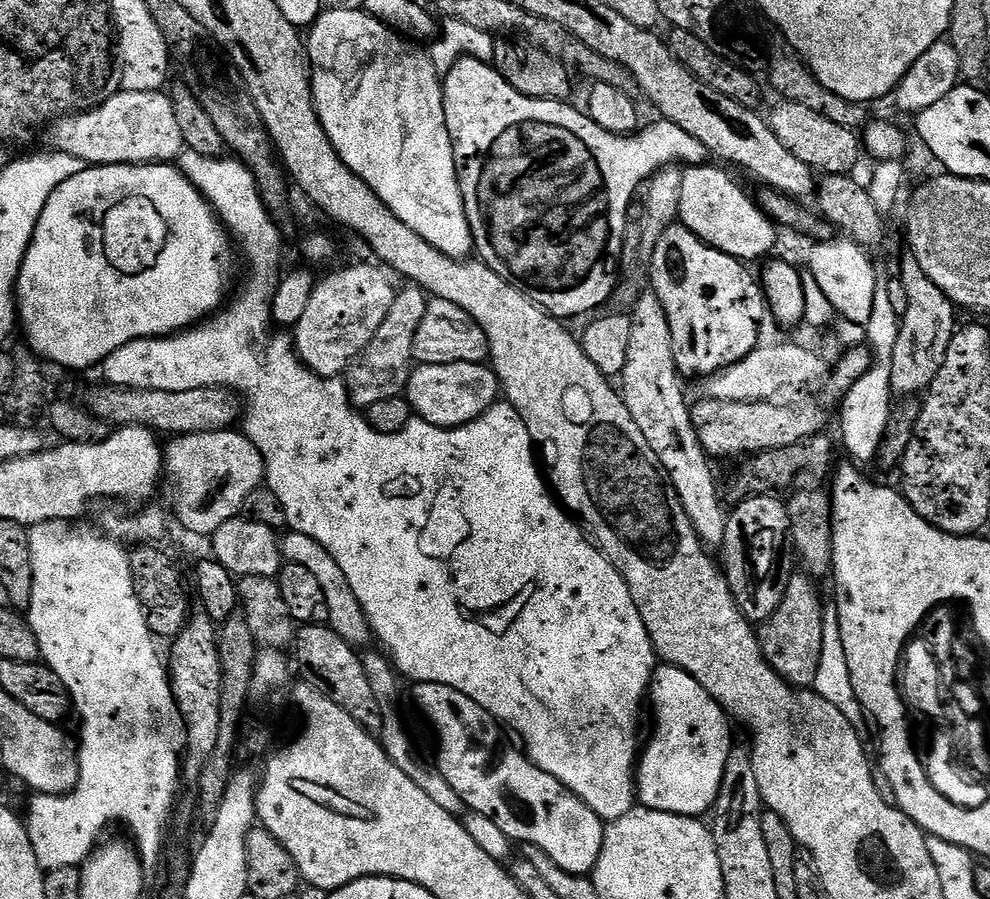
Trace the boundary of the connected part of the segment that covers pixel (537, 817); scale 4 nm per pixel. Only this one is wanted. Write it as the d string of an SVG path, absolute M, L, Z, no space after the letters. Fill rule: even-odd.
M416 684L416 704L420 707L422 715L428 719L430 727L436 731L436 760L435 767L441 776L452 789L460 795L461 800L471 811L488 816L498 826L498 830L502 830L502 834L506 834L509 841L516 842L521 840L524 844L533 844L531 847L537 852L545 852L548 857L555 862L559 868L566 870L575 876L588 876L593 866L598 862L598 854L602 850L602 842L604 841L605 821L600 819L598 814L594 814L594 810L590 810L590 806L586 806L586 802L582 802L574 793L572 793L565 784L558 782L558 778L554 778L550 774L546 774L546 770L539 768L533 760L528 759L527 755L519 747L516 748L499 748L496 745L496 728L495 723L490 722L487 712L483 712L477 704L470 698L466 698L466 694L462 694L458 690L454 690L450 686L442 686L441 684Z

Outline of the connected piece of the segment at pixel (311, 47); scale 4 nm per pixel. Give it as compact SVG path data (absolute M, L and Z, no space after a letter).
M359 7L357 9L330 8L321 11L316 23L307 29L306 63L312 73L312 101L316 107L316 116L322 122L334 150L340 155L341 162L350 170L354 170L354 174L358 174L358 178L362 178L362 182L366 182L366 186L370 186L370 190L374 190L374 194L378 198L382 198L382 202L386 202L389 210L402 222L406 222L406 226L410 226L410 230L414 230L414 234L426 238L426 242L430 242L430 246L442 250L442 254L457 258L467 257L473 251L474 245L472 243L472 231L468 228L458 174L456 173L454 146L450 138L450 130L446 130L444 85L441 73L432 65L432 57L427 51L419 52L416 49L419 47L415 43L409 42L395 29L388 27L380 20L376 20L366 11Z

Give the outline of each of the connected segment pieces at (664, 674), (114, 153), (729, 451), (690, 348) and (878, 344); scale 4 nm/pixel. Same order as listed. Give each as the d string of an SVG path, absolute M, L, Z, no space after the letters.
M661 663L653 671L650 679L650 700L651 696L652 716L656 719L656 729L653 730L649 740L647 737L646 747L638 760L636 786L639 803L645 808L659 812L703 817L705 815L703 812L715 800L721 799L720 787L724 785L724 770L734 747L733 725L724 709L714 698L710 698L710 694L706 694L706 690L702 690L700 683L690 678L686 670L675 668L673 664Z
M119 91L104 104L98 104L87 112L78 112L70 116L61 116L51 125L55 151L65 157L77 156L85 165L101 164L154 164L172 162L185 151L182 129L178 126L178 117L174 115L171 95L158 92Z
M701 399L701 404L693 403L692 426L701 447L709 457L740 456L759 452L778 450L779 447L791 446L804 438L818 435L825 431L824 423L828 416L812 404L800 404L791 408L784 402L730 402L729 400Z
M679 222L669 225L658 239L650 263L650 288L655 292L658 302L662 302L662 310L666 312L666 322L670 324L672 335L674 362L681 377L707 378L713 372L721 372L723 368L737 364L761 343L760 319L766 316L766 301L761 281L757 277L755 280L748 273L748 268L747 263L702 243L689 228Z
M880 282L876 285L874 294L874 310L870 310L870 322L865 327L863 324L852 324L849 320L837 319L836 336L844 343L845 349L855 348L865 343L870 345L874 353L874 363L854 386L850 386L848 392L843 393L844 413L840 416L840 436L844 439L844 448L849 452L851 459L875 461L878 446L884 440L886 434L886 422L892 414L894 393L890 382L890 365L894 354L894 342L898 342L898 330L900 329L900 317L890 302L887 283Z

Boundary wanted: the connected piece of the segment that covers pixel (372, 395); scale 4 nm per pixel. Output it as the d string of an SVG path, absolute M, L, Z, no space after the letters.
M404 286L400 288L394 298L394 306L390 306L390 314L386 314L386 322L378 326L378 334L360 352L359 356L348 365L347 372L343 373L344 385L348 387L348 399L352 401L357 409L367 410L374 406L374 402L382 402L386 398L394 398L401 395L407 389L408 379L412 377L414 367L414 357L412 347L414 346L414 334L418 330L419 323L422 322L422 314L430 299L429 293L417 286Z

